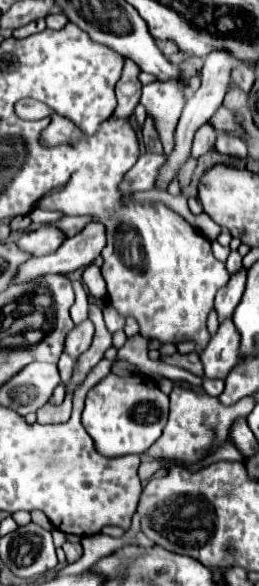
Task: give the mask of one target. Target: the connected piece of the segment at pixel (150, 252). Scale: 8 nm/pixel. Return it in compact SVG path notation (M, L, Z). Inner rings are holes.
M52 116L50 126L42 132L40 138L42 144L46 146L56 146L56 144L74 144L82 148L84 162L82 166L72 174L68 184L58 190L52 196L44 196L38 200L38 206L44 210L60 210L66 216L92 216L96 222L106 224L108 230L108 242L102 250L104 266L102 266L102 276L108 284L108 296L110 304L124 316L136 318L140 326L140 334L148 340L158 340L162 344L178 344L184 340L190 340L196 344L196 350L204 350L204 346L210 340L210 334L206 330L206 318L208 312L214 308L214 296L218 288L222 288L228 280L230 274L222 262L218 262L212 256L210 240L200 234L196 228L192 228L180 214L170 210L164 204L120 204L120 190L118 184L122 176L132 168L132 164L138 160L140 150L138 150L138 138L136 132L132 130L128 120L118 120L118 118L108 118L94 136L82 136L76 126L62 116Z

